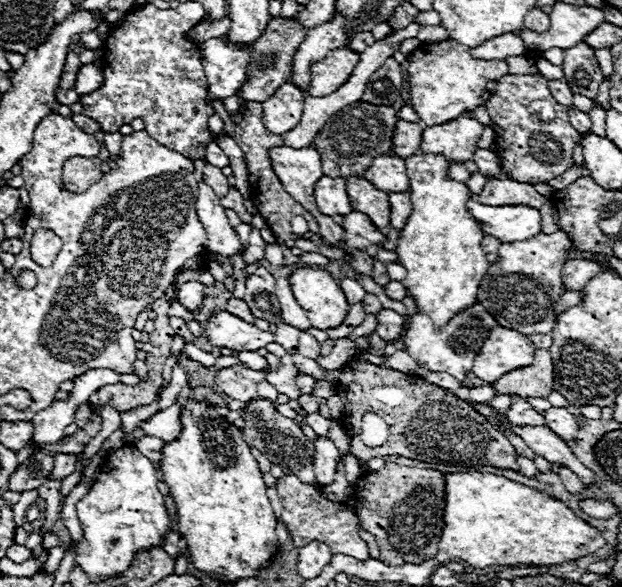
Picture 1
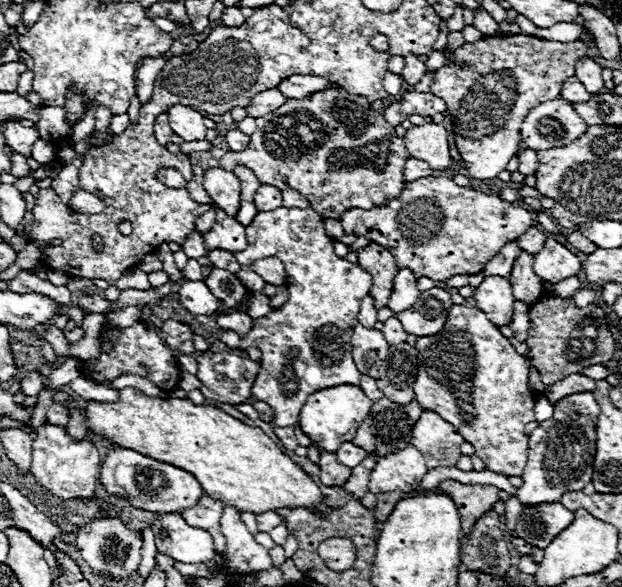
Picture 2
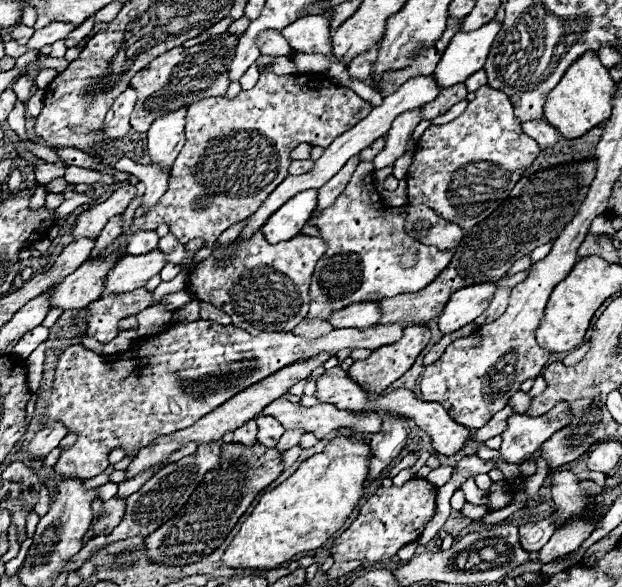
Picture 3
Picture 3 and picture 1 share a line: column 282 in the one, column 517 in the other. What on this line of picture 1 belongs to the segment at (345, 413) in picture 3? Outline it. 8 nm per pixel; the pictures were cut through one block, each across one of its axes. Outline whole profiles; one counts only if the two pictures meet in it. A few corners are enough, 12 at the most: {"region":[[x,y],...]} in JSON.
{"region":[[516,398],[508,418],[518,426],[544,424],[528,402]]}

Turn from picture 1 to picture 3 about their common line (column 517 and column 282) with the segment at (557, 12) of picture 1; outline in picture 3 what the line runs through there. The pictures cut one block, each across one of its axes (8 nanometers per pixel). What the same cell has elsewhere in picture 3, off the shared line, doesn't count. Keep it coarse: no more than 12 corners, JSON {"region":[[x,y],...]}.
{"region":[[302,16],[282,30],[296,52],[332,54],[330,20]]}

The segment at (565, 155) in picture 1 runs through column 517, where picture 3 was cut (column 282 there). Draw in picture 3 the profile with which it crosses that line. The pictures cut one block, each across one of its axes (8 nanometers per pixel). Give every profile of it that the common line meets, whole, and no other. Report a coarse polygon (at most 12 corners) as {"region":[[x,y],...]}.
{"region":[[260,74],[188,106],[138,226],[214,248],[372,104],[326,74]]}

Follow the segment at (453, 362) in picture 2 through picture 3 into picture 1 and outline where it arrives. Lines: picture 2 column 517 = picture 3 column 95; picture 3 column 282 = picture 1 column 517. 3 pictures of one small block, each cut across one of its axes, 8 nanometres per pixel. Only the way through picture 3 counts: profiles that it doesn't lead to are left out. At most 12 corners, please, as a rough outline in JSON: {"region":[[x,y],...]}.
{"region":[[498,326],[478,352],[472,372],[496,382],[530,366],[528,336]]}

